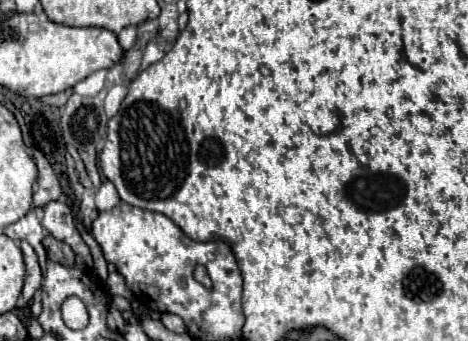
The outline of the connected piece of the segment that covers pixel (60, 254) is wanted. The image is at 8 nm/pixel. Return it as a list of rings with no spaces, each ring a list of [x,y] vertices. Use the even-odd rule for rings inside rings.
[[[46,236],[46,238],[44,238],[44,248],[46,248],[50,260],[60,262],[60,264],[64,264],[64,266],[72,266],[72,264],[74,264],[74,252],[72,252],[70,246],[66,246],[64,242],[58,242],[56,238]]]

